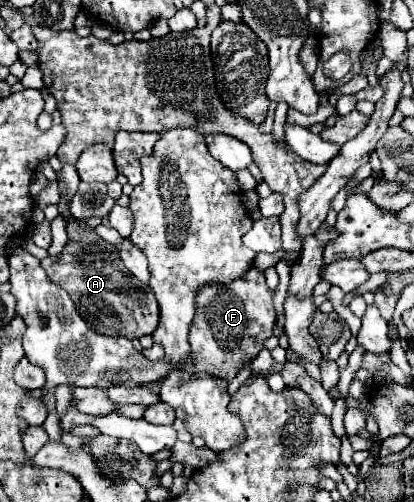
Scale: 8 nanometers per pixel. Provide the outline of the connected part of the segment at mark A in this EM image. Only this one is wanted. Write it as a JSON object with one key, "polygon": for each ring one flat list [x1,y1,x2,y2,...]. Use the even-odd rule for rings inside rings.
{"polygon":[[86,221,66,223,68,243,58,257,44,257,40,263,50,281,60,285,74,301,84,321,102,335,140,339,158,325,158,303,148,285,140,283,118,257,118,249,106,243]]}

